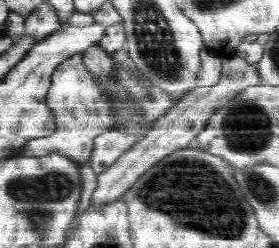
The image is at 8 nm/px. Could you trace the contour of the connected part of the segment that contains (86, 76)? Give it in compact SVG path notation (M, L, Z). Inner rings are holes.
M75 52L64 59L53 73L46 97L46 104L54 117L51 135L33 139L26 149L17 155L62 155L80 164L88 159L93 139L109 129L112 119L108 115L108 105L102 98L103 93L100 93L100 89L94 84L93 76L86 69L83 57L85 52Z

